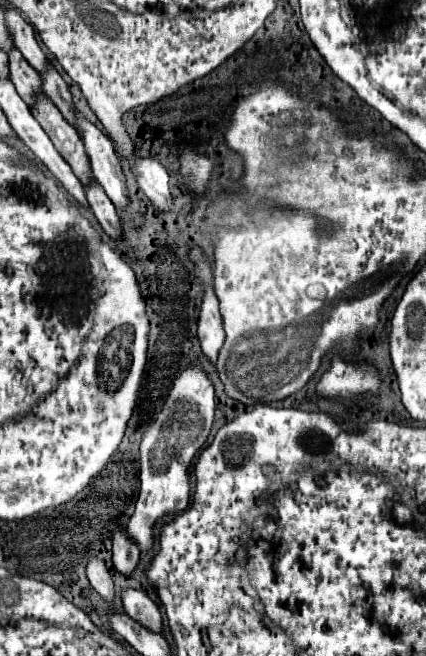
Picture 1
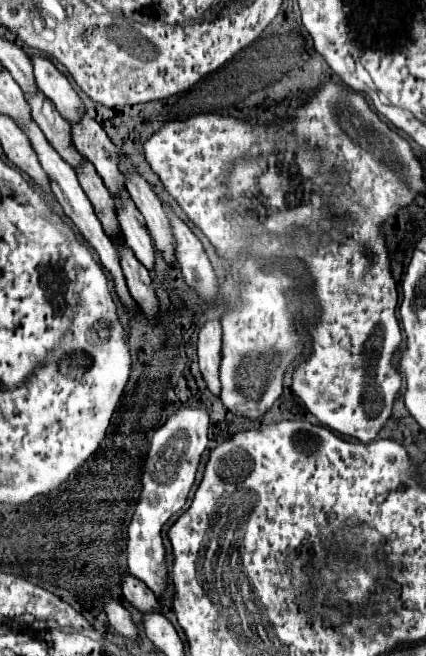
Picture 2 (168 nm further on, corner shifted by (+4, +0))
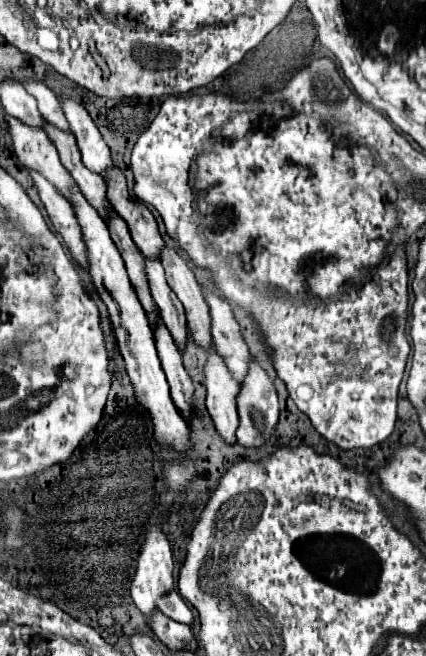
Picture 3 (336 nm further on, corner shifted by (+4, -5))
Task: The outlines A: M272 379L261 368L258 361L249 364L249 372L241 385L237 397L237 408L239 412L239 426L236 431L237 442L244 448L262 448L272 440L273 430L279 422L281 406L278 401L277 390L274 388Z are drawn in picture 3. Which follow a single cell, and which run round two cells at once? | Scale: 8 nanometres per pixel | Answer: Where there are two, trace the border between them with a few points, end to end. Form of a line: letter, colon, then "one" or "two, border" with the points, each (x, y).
A: one

